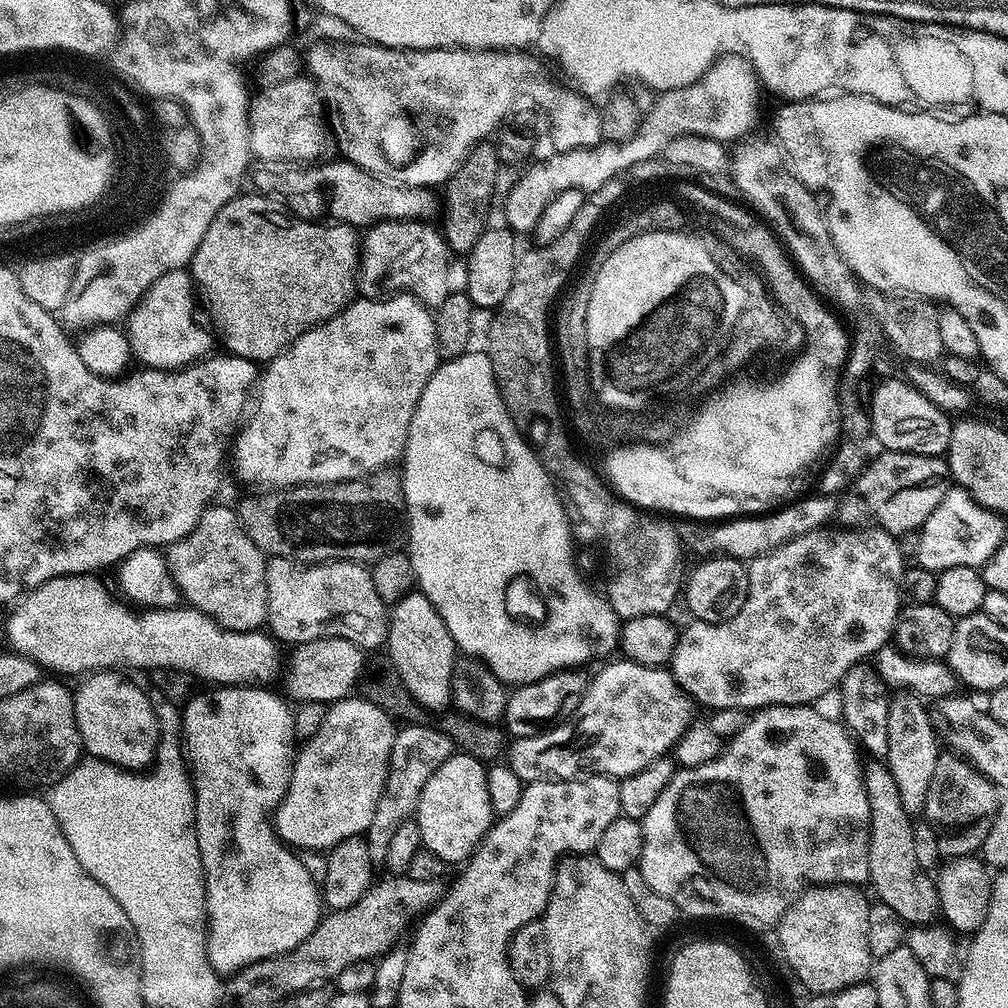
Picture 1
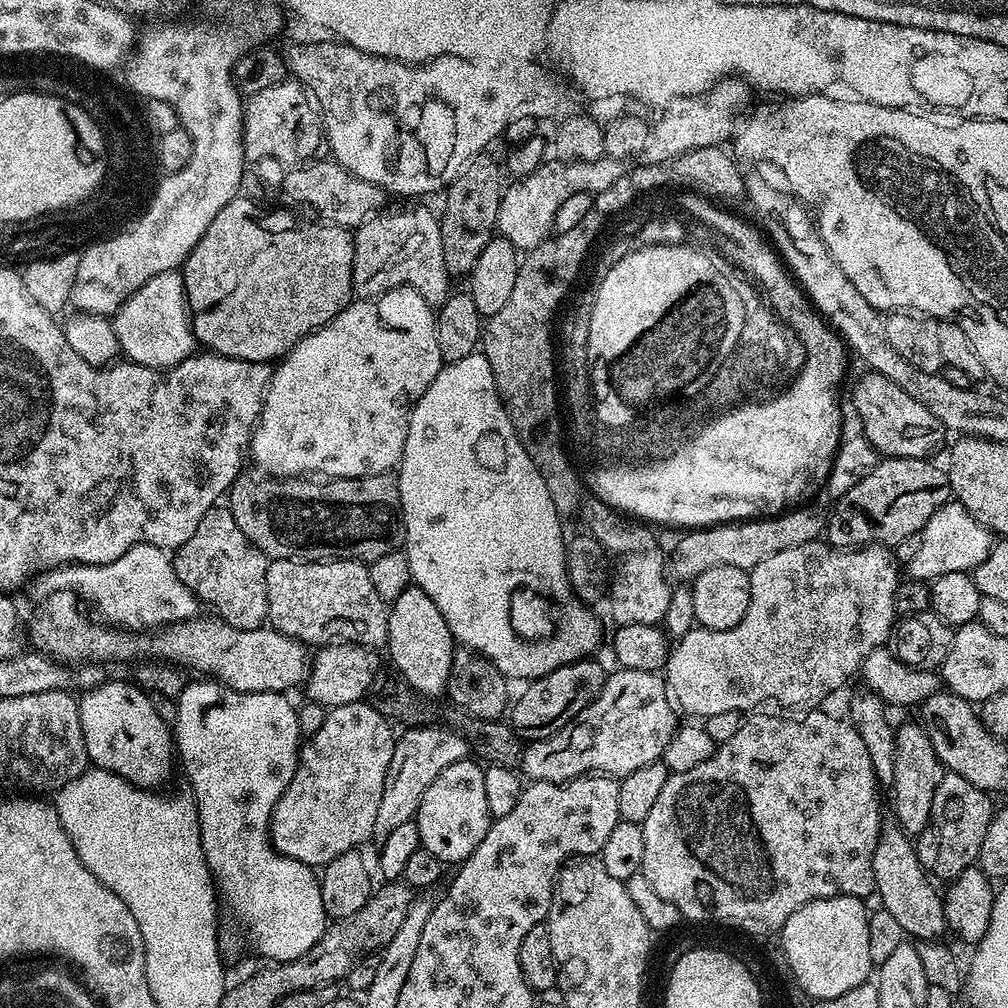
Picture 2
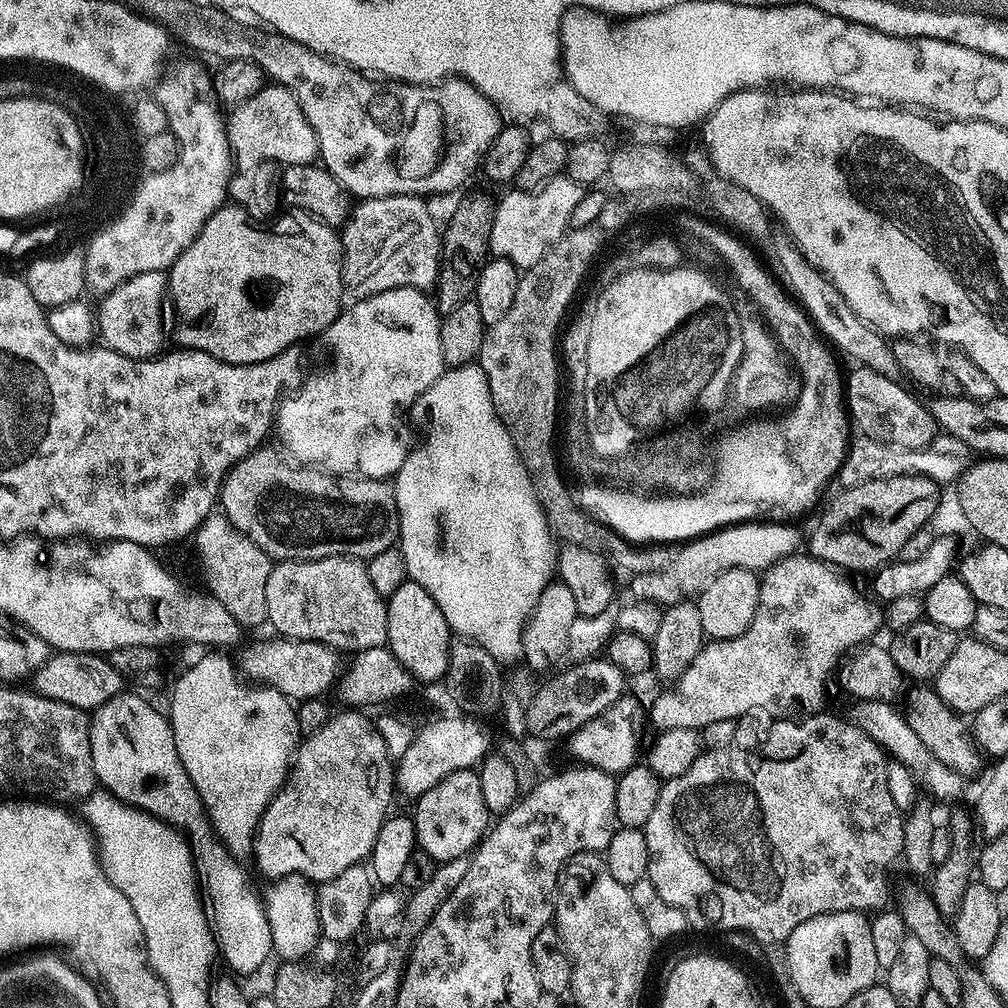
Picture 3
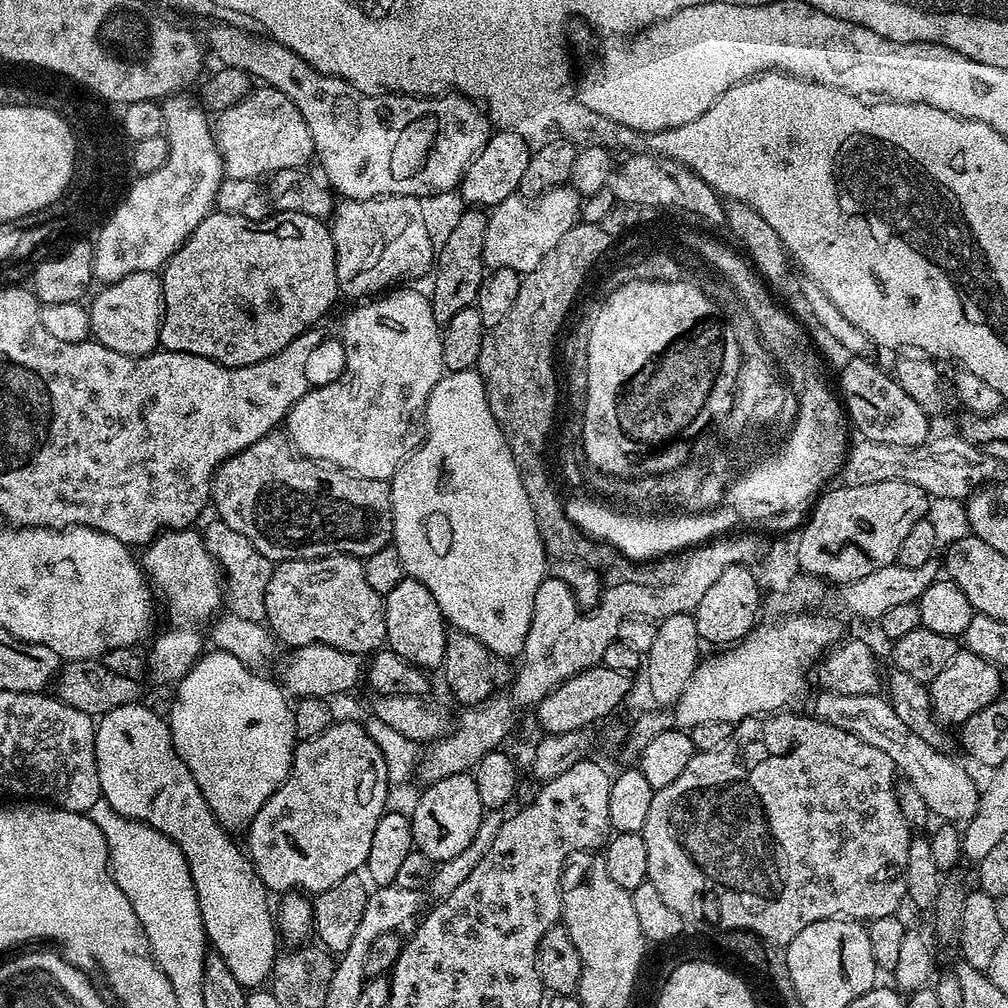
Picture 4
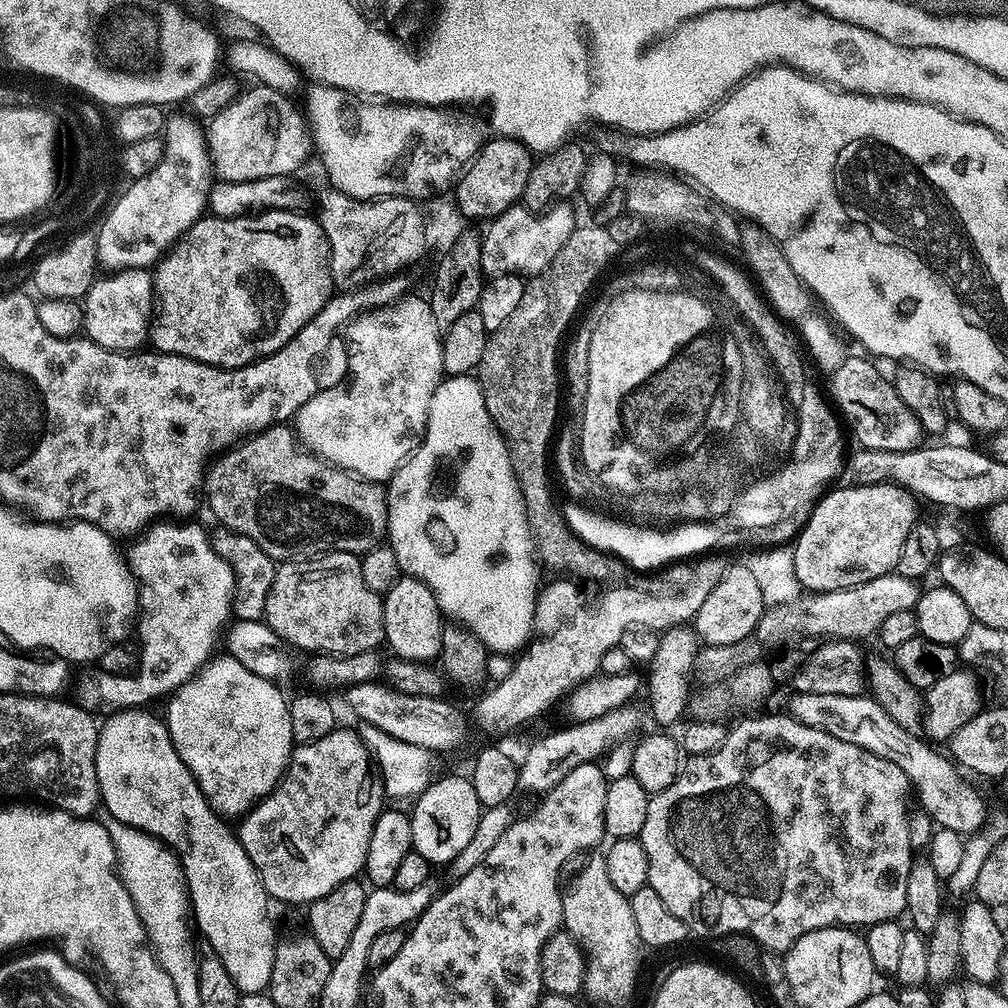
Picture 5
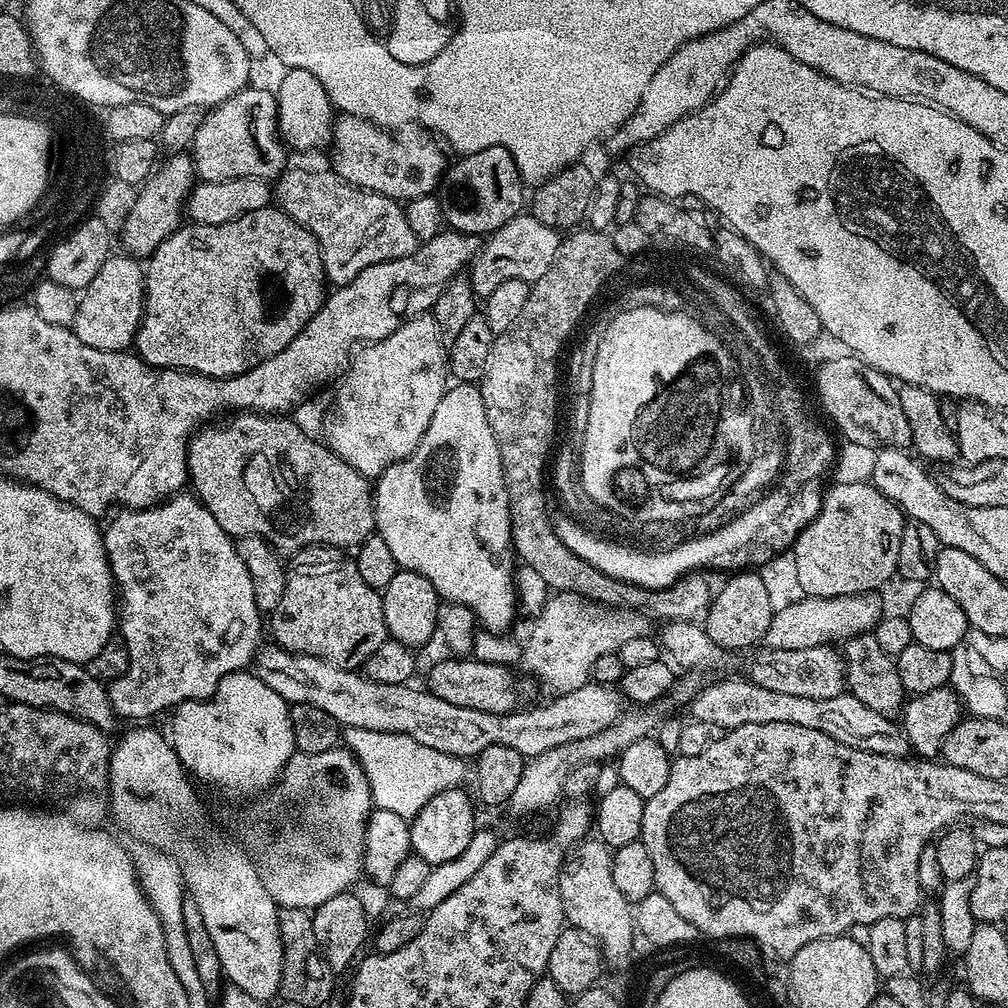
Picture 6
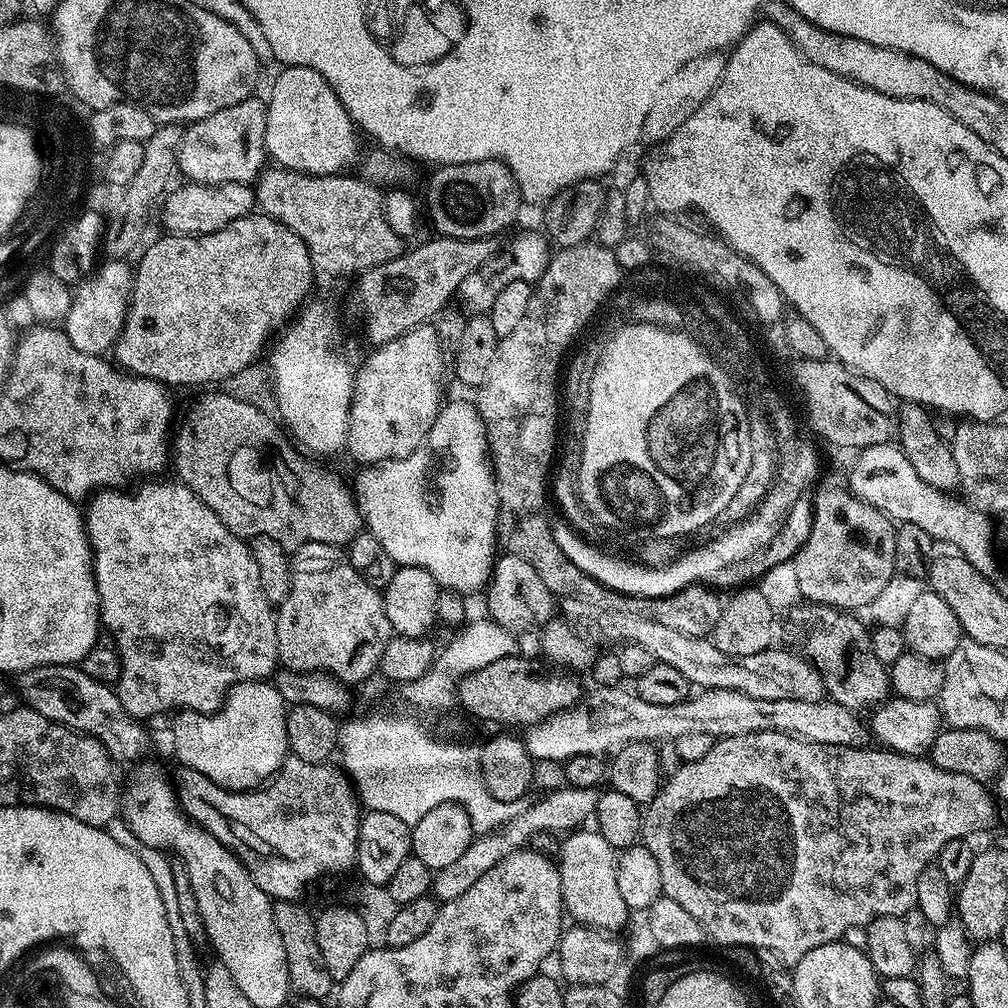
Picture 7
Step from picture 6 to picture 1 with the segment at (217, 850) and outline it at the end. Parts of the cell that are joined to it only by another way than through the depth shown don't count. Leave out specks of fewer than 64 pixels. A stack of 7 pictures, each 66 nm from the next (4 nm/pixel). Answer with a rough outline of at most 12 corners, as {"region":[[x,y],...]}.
{"region":[[116,670],[79,681],[76,725],[89,757],[144,770],[162,720]]}

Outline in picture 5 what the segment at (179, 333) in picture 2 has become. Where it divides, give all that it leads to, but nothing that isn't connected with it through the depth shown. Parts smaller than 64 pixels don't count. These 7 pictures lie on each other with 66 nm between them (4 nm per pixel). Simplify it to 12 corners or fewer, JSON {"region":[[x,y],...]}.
{"region":[[153,273],[101,275],[82,297],[83,335],[115,352],[145,347]]}

